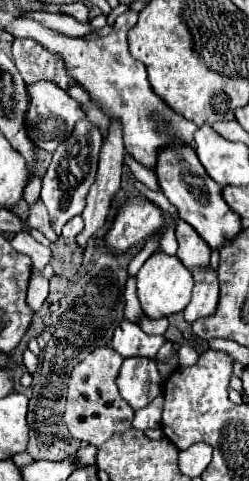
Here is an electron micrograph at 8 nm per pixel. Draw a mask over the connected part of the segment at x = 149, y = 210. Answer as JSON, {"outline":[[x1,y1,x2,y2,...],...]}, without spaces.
{"outline":[[128,199,106,235,106,245,114,253,126,251,142,239,148,239,148,235,154,231,162,235,160,251,176,255,178,241,174,237,174,227,164,225,160,209,142,199]]}

